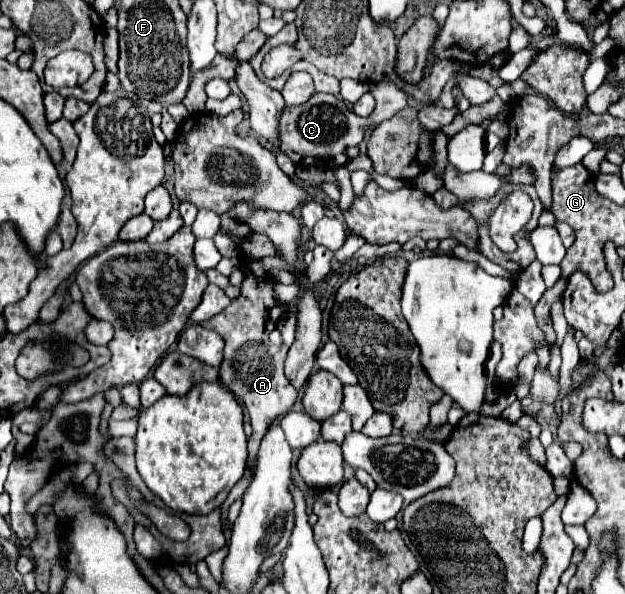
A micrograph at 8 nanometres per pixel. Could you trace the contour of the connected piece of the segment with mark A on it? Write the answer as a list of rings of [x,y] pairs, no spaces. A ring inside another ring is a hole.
[[[245,270],[245,278],[241,284],[241,294],[227,306],[221,314],[213,316],[209,322],[203,322],[205,328],[215,330],[225,340],[225,356],[219,366],[219,380],[229,386],[229,390],[247,406],[253,426],[253,438],[248,441],[247,468],[244,476],[251,474],[250,467],[253,464],[253,456],[257,454],[259,442],[269,430],[269,426],[289,412],[289,408],[295,404],[297,390],[289,384],[289,380],[283,374],[283,362],[287,356],[287,346],[273,346],[269,342],[269,334],[277,322],[289,312],[291,304],[283,304],[275,296],[275,276],[265,272],[263,276],[255,276],[251,270]]]

